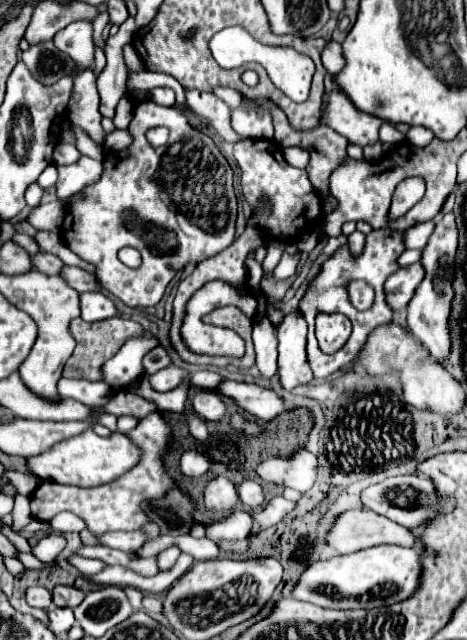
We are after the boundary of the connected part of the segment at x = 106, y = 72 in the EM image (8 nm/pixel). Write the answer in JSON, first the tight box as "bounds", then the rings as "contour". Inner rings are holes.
{"bounds":[97,17,135,117],"contour":[[[129,17],[123,25],[119,25],[117,35],[109,37],[105,43],[105,55],[107,55],[107,65],[103,71],[97,75],[97,89],[101,97],[101,115],[113,117],[115,107],[119,99],[125,95],[125,81],[127,81],[127,65],[123,59],[123,47],[131,43],[131,37],[135,33],[135,19]]]}

